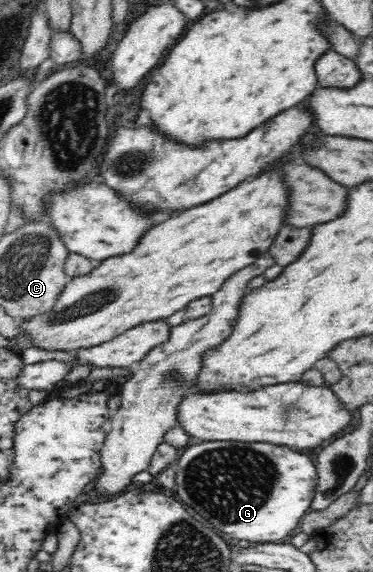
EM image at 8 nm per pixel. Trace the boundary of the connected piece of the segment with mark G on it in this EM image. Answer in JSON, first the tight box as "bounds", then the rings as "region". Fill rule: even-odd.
{"bounds":[173,442,319,544],"region":[[[203,442],[188,446],[173,466],[177,483],[174,492],[178,499],[190,505],[218,531],[234,539],[254,541],[254,544],[274,543],[290,536],[311,507],[319,478],[316,464],[308,455],[262,442]]]}

